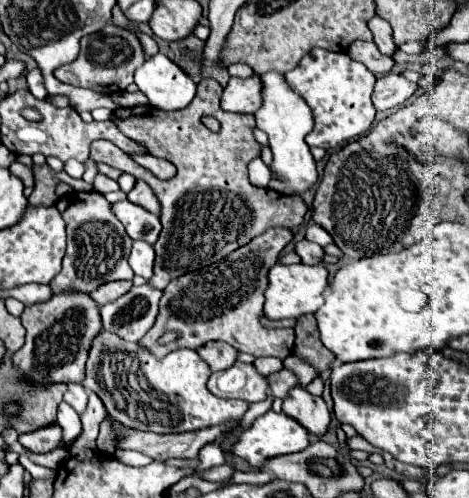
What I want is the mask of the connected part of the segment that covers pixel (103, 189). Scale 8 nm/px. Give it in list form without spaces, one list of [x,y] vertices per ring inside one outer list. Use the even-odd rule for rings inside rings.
[[[98,174],[96,180],[94,180],[94,190],[100,192],[100,194],[106,194],[106,192],[118,192],[120,186],[118,186],[116,180],[112,180],[112,178],[104,176],[104,174]]]

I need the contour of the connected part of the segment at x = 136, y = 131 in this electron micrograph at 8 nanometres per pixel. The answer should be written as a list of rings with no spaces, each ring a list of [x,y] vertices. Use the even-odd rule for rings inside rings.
[[[204,78],[198,84],[198,94],[192,104],[182,110],[162,112],[154,106],[136,106],[112,112],[114,124],[126,136],[144,142],[152,156],[174,162],[178,174],[172,180],[164,182],[156,178],[150,170],[138,166],[126,152],[110,152],[110,142],[106,140],[96,140],[90,146],[90,158],[144,180],[162,204],[162,234],[154,246],[154,276],[148,280],[148,284],[158,290],[164,290],[172,278],[196,270],[198,264],[194,254],[200,254],[200,268],[210,266],[268,228],[300,226],[308,212],[308,204],[300,196],[284,196],[270,188],[256,188],[250,184],[246,164],[260,154],[260,144],[252,134],[254,116],[222,110],[222,90],[224,88],[216,80]],[[202,116],[214,116],[220,122],[220,132],[210,132],[202,124]]]

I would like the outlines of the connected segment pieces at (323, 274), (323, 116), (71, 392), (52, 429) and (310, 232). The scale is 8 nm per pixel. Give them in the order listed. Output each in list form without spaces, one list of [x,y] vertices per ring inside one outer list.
[[[276,262],[270,268],[268,274],[268,288],[266,288],[266,302],[264,302],[264,314],[270,320],[284,320],[284,318],[298,318],[302,314],[314,314],[324,298],[322,292],[328,282],[328,270],[322,264],[316,266],[306,266],[306,264],[282,264]]]
[[[312,48],[294,70],[284,74],[284,78],[312,110],[314,128],[306,136],[308,146],[320,146],[326,150],[338,148],[350,138],[362,136],[372,126],[376,116],[372,104],[372,88],[376,78],[362,62],[352,60],[348,54]]]
[[[70,384],[70,386],[68,386],[68,392],[64,394],[64,400],[66,400],[78,414],[82,414],[82,412],[86,410],[86,406],[88,406],[88,394],[86,394],[86,390],[84,390],[82,384]]]
[[[54,422],[50,426],[44,426],[42,430],[20,434],[18,440],[32,452],[50,452],[62,446],[62,428],[58,426],[58,422]]]
[[[310,224],[310,226],[306,228],[306,238],[308,238],[310,242],[320,244],[320,246],[328,246],[328,244],[332,244],[330,234],[328,234],[322,226],[318,226],[318,224]]]

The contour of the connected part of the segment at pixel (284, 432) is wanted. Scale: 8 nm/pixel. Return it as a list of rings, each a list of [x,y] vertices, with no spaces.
[[[268,410],[264,416],[256,418],[256,422],[240,434],[238,442],[232,446],[232,452],[240,458],[244,458],[250,466],[262,466],[266,458],[280,456],[280,454],[292,454],[292,452],[302,452],[310,444],[310,432],[300,424],[294,422],[294,418],[286,416],[284,412],[274,412]]]

